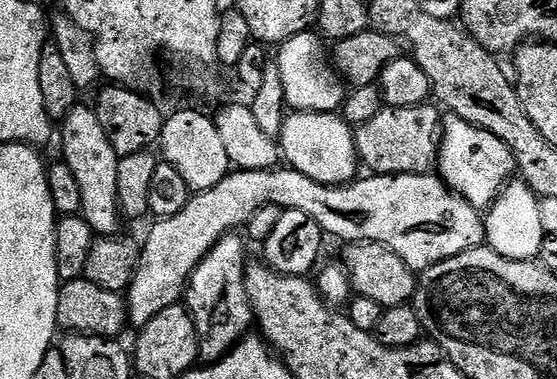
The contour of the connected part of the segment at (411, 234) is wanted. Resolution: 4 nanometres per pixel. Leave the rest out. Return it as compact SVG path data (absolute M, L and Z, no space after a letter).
M287 165L277 166L270 171L242 171L239 169L229 170L228 176L221 181L217 187L209 191L198 191L193 194L192 199L186 205L186 209L182 209L182 213L174 213L174 217L166 217L165 219L156 219L153 222L153 227L148 231L148 240L143 240L140 248L140 264L136 270L136 276L132 279L132 286L126 292L126 302L128 304L128 321L133 328L139 329L144 327L150 321L154 321L154 317L158 317L158 313L162 313L162 309L167 307L177 306L184 298L184 290L188 287L188 278L194 273L194 269L206 257L206 253L212 246L218 242L222 236L235 232L237 229L243 228L250 221L250 217L254 217L254 213L258 213L258 209L262 209L266 204L274 205L286 211L297 211L298 213L306 213L306 217L310 217L310 221L314 221L324 232L325 236L336 239L344 239L345 244L350 243L381 243L390 249L394 249L394 253L398 253L398 257L402 257L402 261L406 261L406 265L411 271L422 273L428 267L438 265L442 261L446 261L450 257L460 255L464 251L469 251L475 247L485 246L486 236L484 234L484 215L481 214L477 208L468 204L456 192L451 191L449 187L444 184L444 180L440 178L439 174L429 173L426 175L377 175L375 173L367 176L369 179L363 177L357 178L351 183L342 183L339 187L331 187L325 183L314 181L310 177L306 177L306 173L298 173L292 170Z

